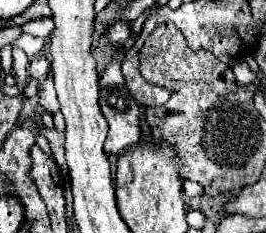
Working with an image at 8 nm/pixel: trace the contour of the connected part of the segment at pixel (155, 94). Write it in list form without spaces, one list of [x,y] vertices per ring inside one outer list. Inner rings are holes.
[[[142,34],[138,36],[136,44],[126,52],[126,60],[122,64],[122,72],[126,78],[126,88],[128,92],[138,100],[142,106],[160,106],[170,98],[170,92],[164,88],[158,88],[154,84],[148,84],[140,70],[138,70],[138,50],[142,48]]]

